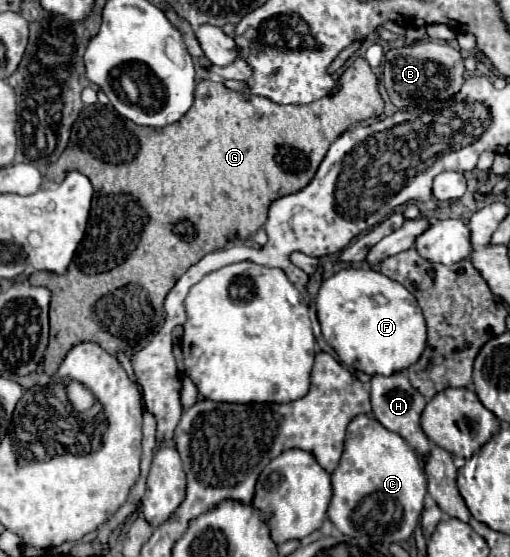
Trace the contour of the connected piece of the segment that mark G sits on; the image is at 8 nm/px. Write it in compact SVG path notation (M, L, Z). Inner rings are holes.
M356 58L348 68L346 68L346 72L340 76L340 82L338 82L338 88L336 88L338 92L332 92L332 94L328 94L328 96L324 96L322 100L316 100L316 102L310 102L310 104L298 105L298 104L276 104L276 102L272 102L270 98L264 98L264 96L252 96L252 94L242 94L242 92L234 92L234 90L230 90L230 88L226 88L222 82L212 82L212 80L202 80L198 86L196 86L196 90L194 90L194 104L192 104L192 108L182 116L182 120L180 122L176 122L176 124L170 124L170 126L164 126L164 128L150 128L150 126L138 126L136 122L126 122L126 118L122 118L122 116L118 116L114 110L106 110L104 106L86 106L82 112L80 112L80 116L78 116L78 120L74 122L74 126L72 126L72 136L70 136L70 142L68 142L68 148L62 152L62 156L58 158L58 162L54 162L54 164L50 164L50 168L48 168L48 172L46 172L46 178L48 180L52 180L52 182L62 182L64 178L66 178L66 174L68 172L72 172L72 170L78 170L78 172L82 172L84 176L88 176L88 180L92 182L92 186L94 186L94 190L98 192L98 194L102 194L102 196L108 196L108 200L98 200L98 202L94 202L94 206L92 206L92 218L88 220L88 228L86 228L86 236L84 236L84 240L82 240L82 244L78 246L78 250L76 250L76 256L74 256L74 262L70 264L70 268L68 268L68 272L64 274L64 276L58 276L58 274L52 274L52 272L34 272L32 276L30 276L30 284L32 286L46 286L46 288L50 288L50 292L52 292L52 300L50 300L50 344L48 344L48 348L46 348L46 354L44 354L44 372L46 374L54 374L56 370L58 370L58 366L60 366L60 362L64 360L64 356L68 354L68 350L72 348L72 346L76 346L76 344L80 344L80 342L94 342L94 344L100 344L104 350L108 350L110 354L116 354L118 350L126 350L126 348L132 348L132 346L136 346L136 332L138 332L138 340L140 338L144 338L148 332L150 332L150 328L152 328L152 322L156 324L156 322L160 322L160 318L162 318L162 302L164 302L164 298L166 298L166 294L170 292L170 288L176 284L176 280L194 264L194 262L198 262L198 258L202 258L204 254L208 254L208 252L212 252L212 250L218 250L218 248L224 248L230 240L242 240L242 242L246 242L248 240L248 236L252 236L264 222L266 222L266 212L268 212L268 206L270 206L270 202L274 202L276 198L280 198L280 196L286 196L286 194L292 194L292 192L298 192L298 190L302 190L312 178L314 178L314 174L316 174L316 170L318 170L318 166L320 166L320 162L322 162L322 158L326 156L326 152L328 152L328 148L330 148L330 144L340 136L340 134L344 134L352 124L356 124L356 122L362 122L362 120L368 120L368 118L374 118L374 116L380 116L382 112L384 112L384 102L382 102L382 98L380 98L380 92L378 92L378 78L376 78L376 74L372 72L372 68L368 66L368 62L364 60L364 58ZM134 126L138 126L138 142L134 142ZM170 170L176 170L176 172L172 172L172 178L170 180L166 180L166 172L170 172ZM110 196L118 196L118 202L112 202L110 200Z

